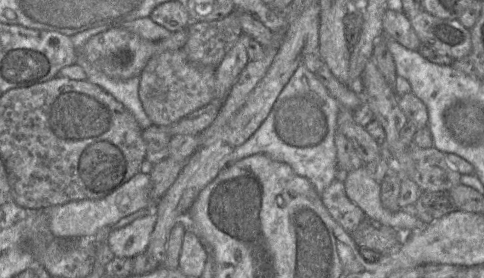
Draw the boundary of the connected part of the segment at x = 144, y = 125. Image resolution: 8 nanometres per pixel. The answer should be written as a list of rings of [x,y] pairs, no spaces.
[[[78,56],[76,62],[84,69],[87,75],[86,80],[111,94],[134,116],[142,129],[147,129],[151,126],[152,122],[148,118],[139,99],[140,76],[129,79],[113,79],[95,68],[82,56]]]

